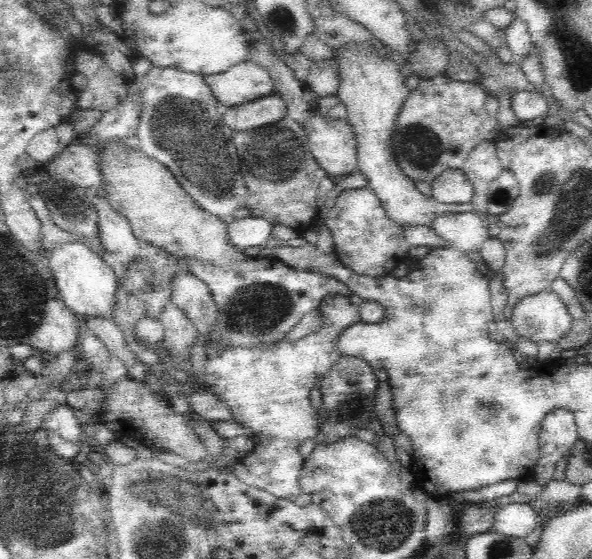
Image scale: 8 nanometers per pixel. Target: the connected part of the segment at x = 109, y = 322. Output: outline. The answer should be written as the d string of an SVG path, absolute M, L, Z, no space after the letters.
M85 317L83 319L83 327L87 329L87 333L97 337L97 341L101 341L107 347L111 359L121 359L127 369L133 367L133 361L137 359L137 355L129 351L125 333L121 331L121 327L113 319L107 319L107 317Z

